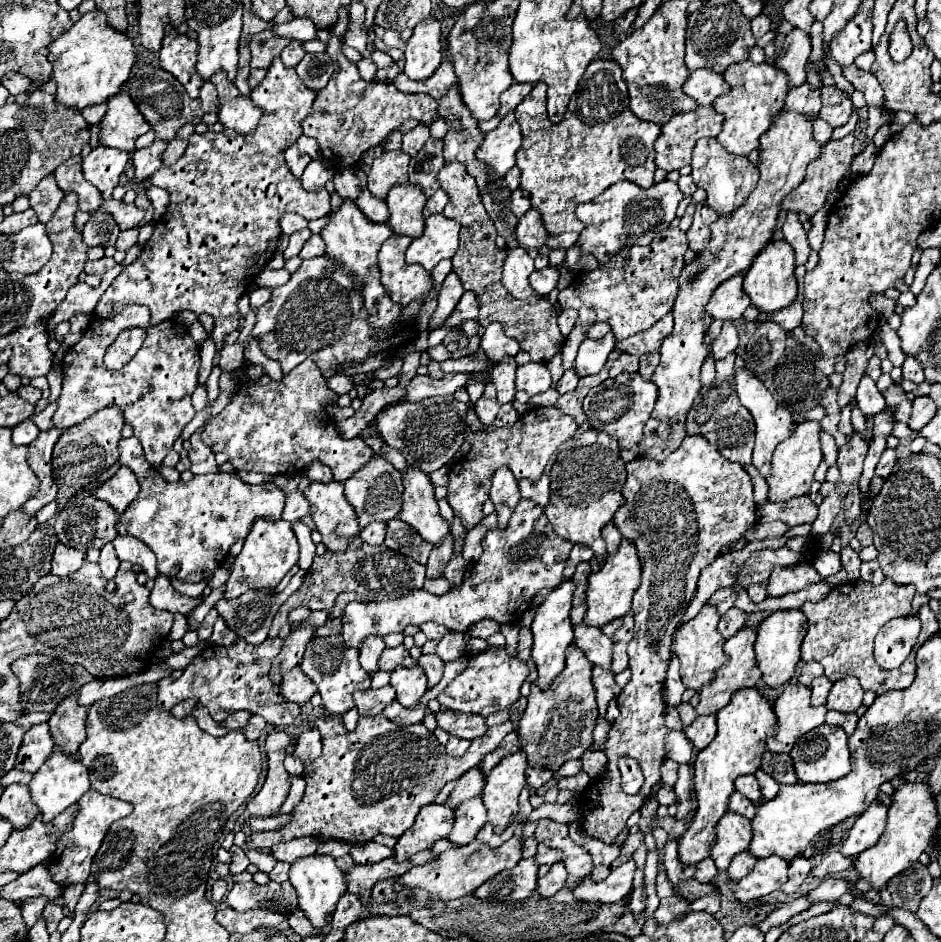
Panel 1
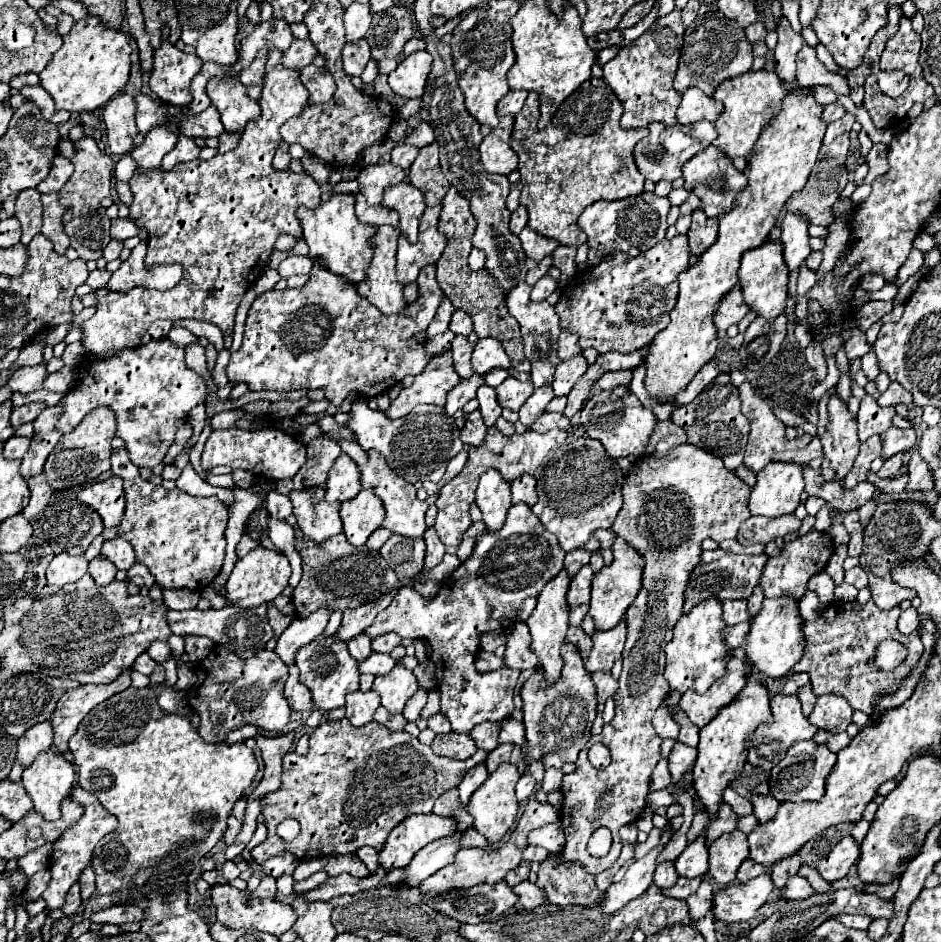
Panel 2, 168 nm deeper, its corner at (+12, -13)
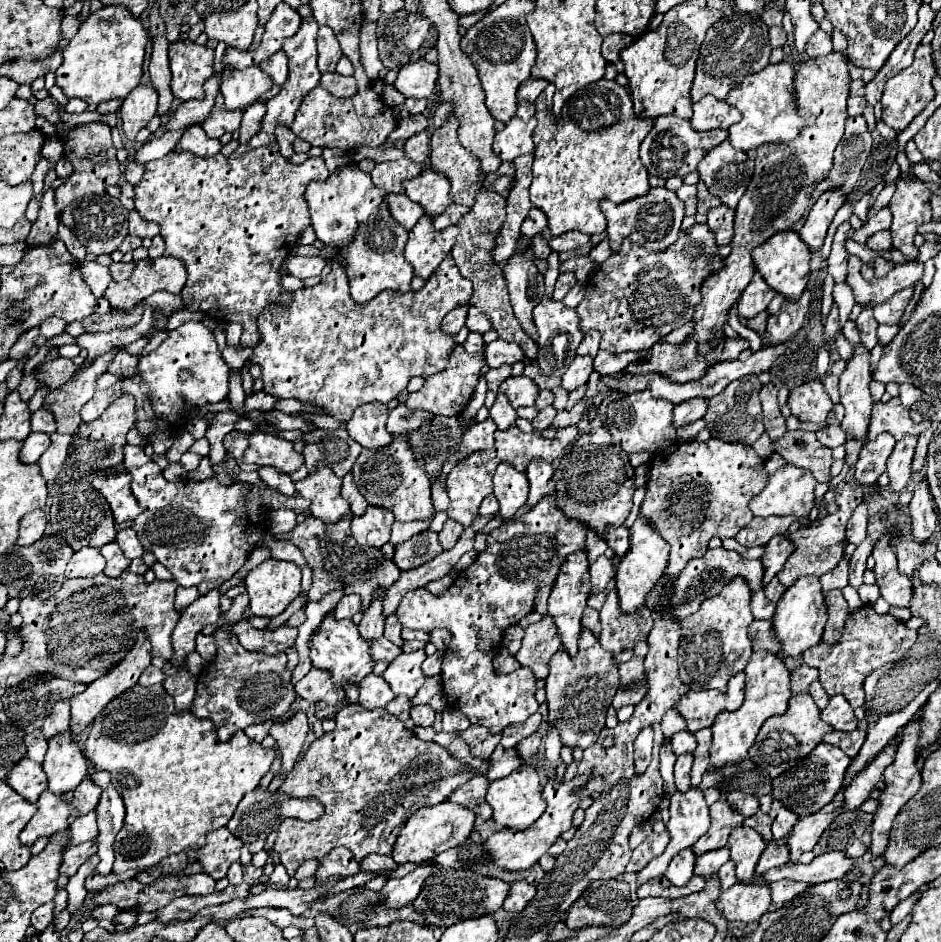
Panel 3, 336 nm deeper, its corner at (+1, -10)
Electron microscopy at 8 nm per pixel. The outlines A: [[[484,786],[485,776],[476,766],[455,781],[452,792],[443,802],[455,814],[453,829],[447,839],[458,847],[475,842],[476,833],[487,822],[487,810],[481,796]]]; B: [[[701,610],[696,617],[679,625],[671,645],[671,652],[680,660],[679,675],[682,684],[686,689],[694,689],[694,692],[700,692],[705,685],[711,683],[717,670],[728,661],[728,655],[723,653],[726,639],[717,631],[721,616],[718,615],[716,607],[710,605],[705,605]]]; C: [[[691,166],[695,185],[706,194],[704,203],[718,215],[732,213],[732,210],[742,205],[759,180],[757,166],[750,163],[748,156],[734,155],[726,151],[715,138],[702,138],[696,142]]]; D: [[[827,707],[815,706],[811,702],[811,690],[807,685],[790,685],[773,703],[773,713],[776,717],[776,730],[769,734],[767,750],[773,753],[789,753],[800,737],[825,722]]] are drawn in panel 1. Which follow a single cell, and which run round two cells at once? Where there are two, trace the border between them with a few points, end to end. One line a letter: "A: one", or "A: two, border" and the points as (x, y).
A: two, border (480, 796), (472, 796), (462, 801), (453, 809)
B: one
C: one
D: one

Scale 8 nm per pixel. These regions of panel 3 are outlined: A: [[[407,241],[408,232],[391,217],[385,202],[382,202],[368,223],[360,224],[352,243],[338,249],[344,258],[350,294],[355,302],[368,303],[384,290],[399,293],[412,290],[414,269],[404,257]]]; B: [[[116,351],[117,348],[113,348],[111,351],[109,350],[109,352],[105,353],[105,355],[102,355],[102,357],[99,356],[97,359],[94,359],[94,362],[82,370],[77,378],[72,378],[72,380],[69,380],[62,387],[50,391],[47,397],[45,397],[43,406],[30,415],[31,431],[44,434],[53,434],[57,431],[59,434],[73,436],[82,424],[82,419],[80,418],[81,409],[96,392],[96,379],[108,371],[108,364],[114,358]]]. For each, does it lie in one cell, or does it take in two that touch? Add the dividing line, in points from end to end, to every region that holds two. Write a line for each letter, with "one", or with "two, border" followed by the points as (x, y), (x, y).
A: one
B: two, border (43, 406), (53, 416), (56, 430)

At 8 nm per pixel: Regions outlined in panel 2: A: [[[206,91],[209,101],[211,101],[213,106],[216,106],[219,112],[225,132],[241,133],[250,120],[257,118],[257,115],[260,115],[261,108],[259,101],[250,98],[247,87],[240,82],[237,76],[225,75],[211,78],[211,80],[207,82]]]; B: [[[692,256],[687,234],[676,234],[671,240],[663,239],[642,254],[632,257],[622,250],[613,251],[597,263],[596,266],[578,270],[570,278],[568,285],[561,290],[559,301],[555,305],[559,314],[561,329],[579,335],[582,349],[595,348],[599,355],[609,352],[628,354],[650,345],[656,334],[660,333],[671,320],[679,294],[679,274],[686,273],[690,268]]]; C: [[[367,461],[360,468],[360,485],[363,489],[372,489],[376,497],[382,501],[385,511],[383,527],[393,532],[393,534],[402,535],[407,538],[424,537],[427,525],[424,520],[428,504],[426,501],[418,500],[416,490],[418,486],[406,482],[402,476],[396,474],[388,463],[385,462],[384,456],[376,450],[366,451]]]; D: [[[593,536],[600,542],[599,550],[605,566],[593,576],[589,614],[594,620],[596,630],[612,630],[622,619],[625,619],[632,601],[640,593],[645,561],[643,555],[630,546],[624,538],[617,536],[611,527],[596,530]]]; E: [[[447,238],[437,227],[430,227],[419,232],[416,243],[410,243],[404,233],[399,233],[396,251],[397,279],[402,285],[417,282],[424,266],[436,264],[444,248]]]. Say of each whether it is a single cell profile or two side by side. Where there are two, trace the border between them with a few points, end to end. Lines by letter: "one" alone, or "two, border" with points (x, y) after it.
A: one
B: one
C: one
D: two, border (617, 536), (611, 546), (612, 560), (605, 566)
E: one

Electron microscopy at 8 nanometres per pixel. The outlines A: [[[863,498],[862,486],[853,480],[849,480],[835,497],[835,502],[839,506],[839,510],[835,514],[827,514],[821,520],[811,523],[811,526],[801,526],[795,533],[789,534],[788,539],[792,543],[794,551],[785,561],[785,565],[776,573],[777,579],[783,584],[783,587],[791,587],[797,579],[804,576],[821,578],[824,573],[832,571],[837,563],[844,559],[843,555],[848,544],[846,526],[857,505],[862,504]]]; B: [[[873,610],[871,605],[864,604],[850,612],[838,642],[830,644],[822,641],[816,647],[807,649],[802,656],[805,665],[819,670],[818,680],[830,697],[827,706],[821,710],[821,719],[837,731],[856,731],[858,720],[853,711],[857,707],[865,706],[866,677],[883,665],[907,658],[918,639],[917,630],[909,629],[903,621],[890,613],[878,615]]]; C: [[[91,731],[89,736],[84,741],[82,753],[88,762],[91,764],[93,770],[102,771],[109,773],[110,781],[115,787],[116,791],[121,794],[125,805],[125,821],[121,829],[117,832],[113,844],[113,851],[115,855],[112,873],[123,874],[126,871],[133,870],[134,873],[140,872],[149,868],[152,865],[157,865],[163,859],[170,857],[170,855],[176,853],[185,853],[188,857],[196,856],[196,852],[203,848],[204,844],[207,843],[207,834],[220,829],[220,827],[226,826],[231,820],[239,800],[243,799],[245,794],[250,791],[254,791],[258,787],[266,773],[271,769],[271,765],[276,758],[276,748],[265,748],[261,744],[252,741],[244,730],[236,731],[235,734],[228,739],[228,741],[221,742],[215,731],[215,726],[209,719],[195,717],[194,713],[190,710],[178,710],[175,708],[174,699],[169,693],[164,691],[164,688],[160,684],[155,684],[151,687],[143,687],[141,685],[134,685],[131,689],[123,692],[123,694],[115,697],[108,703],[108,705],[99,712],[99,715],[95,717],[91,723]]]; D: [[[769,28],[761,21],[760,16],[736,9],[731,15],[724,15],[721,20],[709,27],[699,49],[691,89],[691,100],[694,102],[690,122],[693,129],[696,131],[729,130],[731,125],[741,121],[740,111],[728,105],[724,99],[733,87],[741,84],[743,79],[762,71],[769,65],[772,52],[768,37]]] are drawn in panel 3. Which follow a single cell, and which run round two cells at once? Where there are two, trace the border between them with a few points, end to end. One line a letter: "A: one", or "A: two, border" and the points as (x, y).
A: one
B: two, border (830, 698), (840, 693), (853, 709)
C: one
D: two, border (723, 100), (713, 94), (705, 94), (694, 102)

